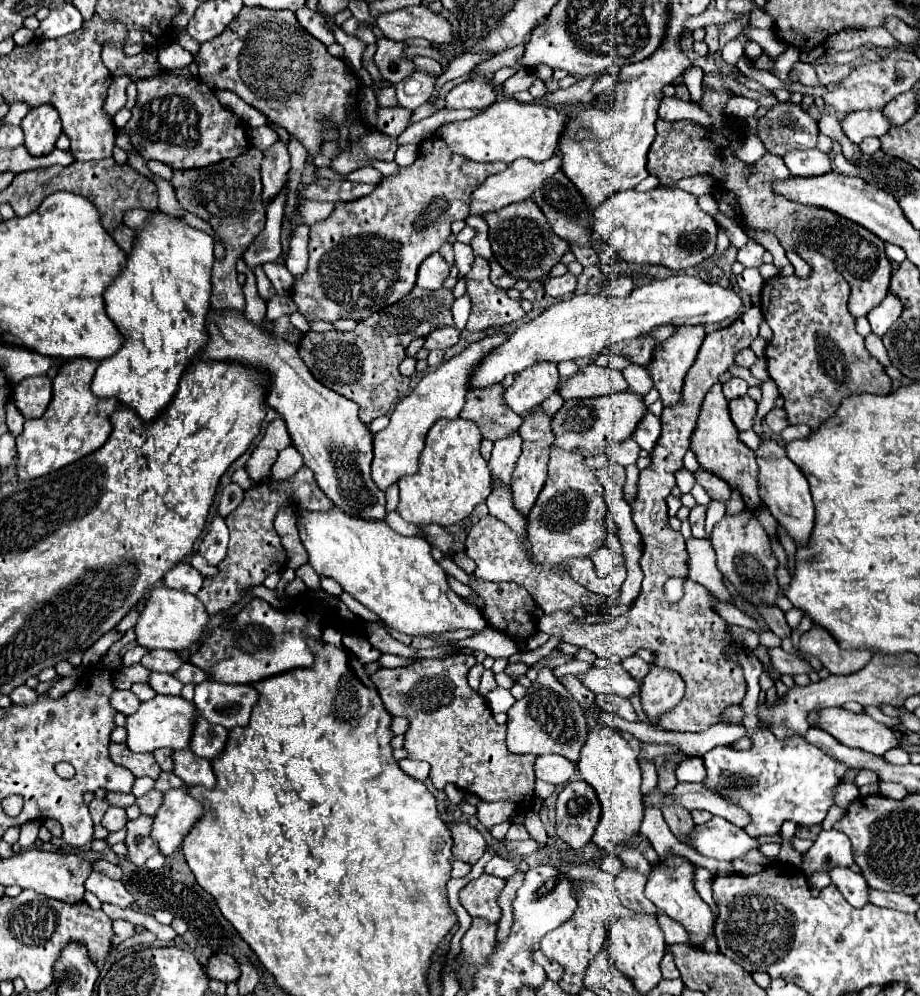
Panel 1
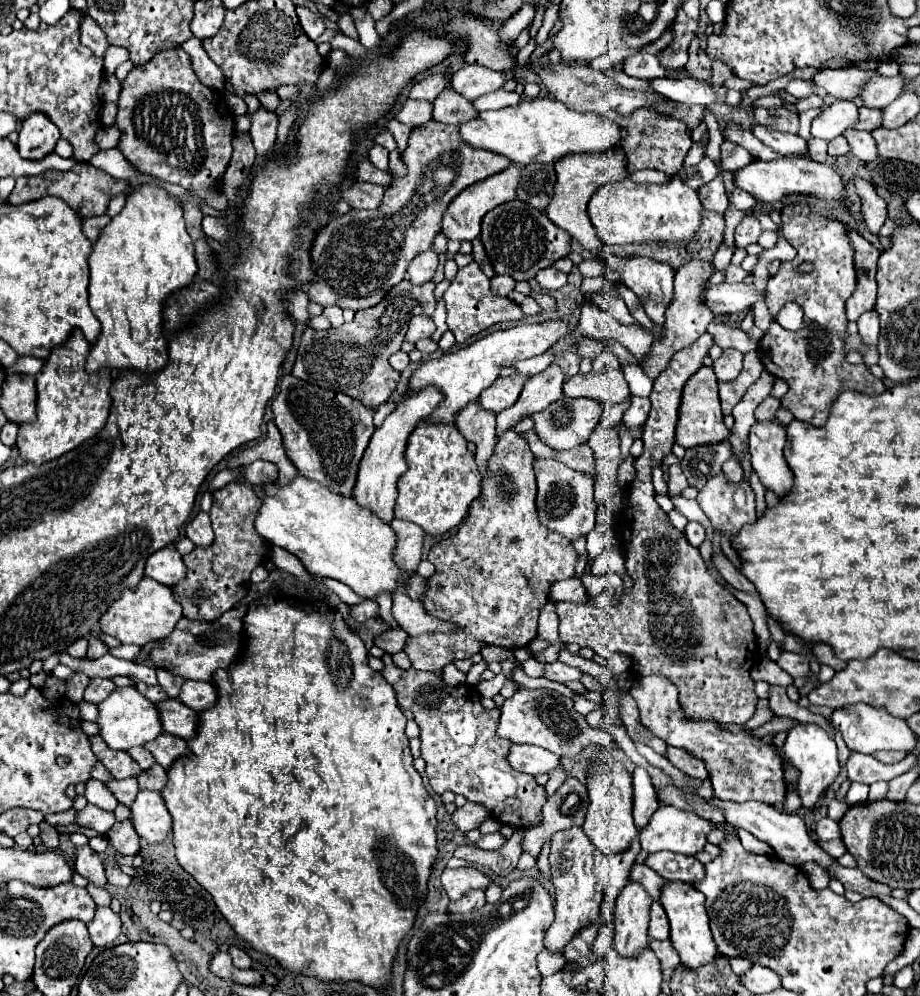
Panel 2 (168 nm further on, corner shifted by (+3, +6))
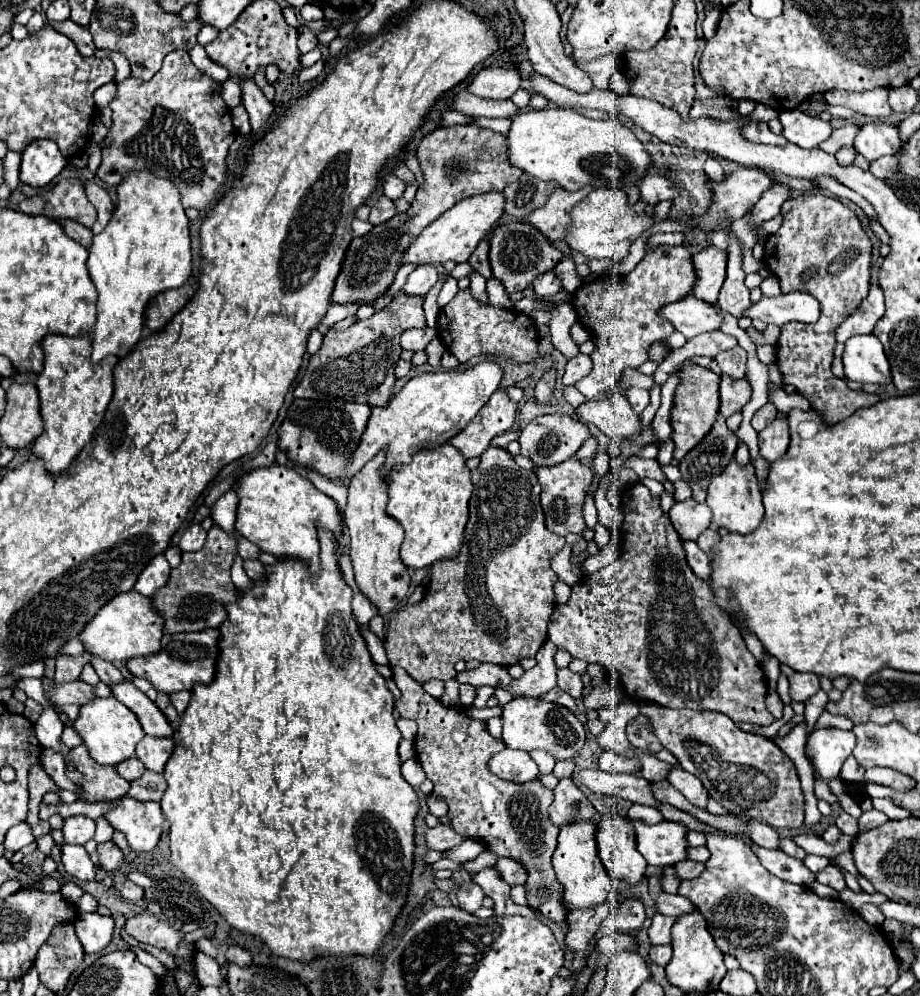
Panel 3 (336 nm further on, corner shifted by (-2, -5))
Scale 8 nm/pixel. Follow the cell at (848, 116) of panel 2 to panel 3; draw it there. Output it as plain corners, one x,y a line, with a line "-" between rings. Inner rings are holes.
798,109
794,111
782,111
780,121
784,125
784,137
804,149
818,147
822,141
826,141
832,135
832,125
830,121
822,121
820,117
810,117
800,113

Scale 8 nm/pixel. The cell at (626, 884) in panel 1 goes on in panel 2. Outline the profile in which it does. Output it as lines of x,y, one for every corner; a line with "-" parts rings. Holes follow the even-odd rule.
629,884
621,890
617,898
615,916
615,936
613,948
623,958
637,958
649,944
647,922
649,922
649,896
639,884

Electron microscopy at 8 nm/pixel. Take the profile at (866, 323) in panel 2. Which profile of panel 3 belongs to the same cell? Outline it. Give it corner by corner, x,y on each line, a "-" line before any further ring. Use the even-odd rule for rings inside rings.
858,335
846,341
842,355
844,375
860,383
890,383
890,365
876,335

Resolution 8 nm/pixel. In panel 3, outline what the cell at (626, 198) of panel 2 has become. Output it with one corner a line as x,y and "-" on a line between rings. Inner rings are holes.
594,189
570,211
570,215
574,225
566,235
566,243
590,259
608,261
622,261
628,255
630,245
656,223
652,213
638,213
630,205
626,191
618,189

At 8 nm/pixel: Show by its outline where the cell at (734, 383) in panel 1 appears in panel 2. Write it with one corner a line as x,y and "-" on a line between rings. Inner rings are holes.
723,350
723,354
713,362
713,372
717,374
719,382
731,382
741,372
743,354
737,350

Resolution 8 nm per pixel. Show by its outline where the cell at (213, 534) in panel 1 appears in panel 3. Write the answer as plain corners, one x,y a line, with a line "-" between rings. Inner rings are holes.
194,523
192,527
188,527
180,539
180,549
182,551
200,551
206,543
206,529
200,523

